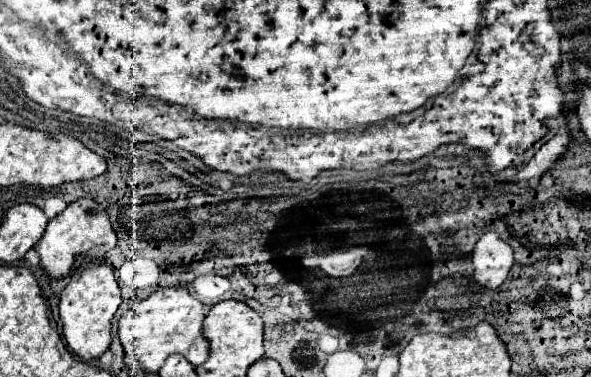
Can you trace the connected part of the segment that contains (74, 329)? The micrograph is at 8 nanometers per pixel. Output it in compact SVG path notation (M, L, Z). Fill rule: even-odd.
M94 263L82 273L74 273L60 295L60 321L68 347L84 361L98 359L110 347L110 323L120 305L120 289L110 267Z

